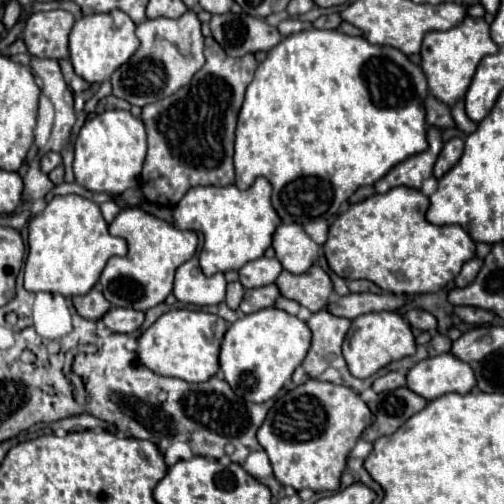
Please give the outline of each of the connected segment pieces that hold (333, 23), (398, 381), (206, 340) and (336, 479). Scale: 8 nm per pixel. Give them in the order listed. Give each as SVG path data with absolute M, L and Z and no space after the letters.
M328 14L328 16L320 16L318 20L312 22L314 28L336 28L340 24L340 16L338 14Z
M388 372L380 378L374 380L372 384L372 390L374 392L386 392L386 390L394 390L394 388L400 388L406 384L406 378L400 374L400 372Z
M178 308L162 314L148 330L138 338L138 360L160 376L180 378L186 382L206 382L218 372L220 342L226 332L226 322L220 316Z
M308 380L308 382L288 390L284 396L276 398L264 424L258 430L258 442L266 450L274 476L282 486L292 486L294 490L310 488L314 492L336 490L340 486L340 474L346 468L350 450L358 442L362 430L368 428L372 422L374 422L374 414L352 388L336 386L332 382Z

